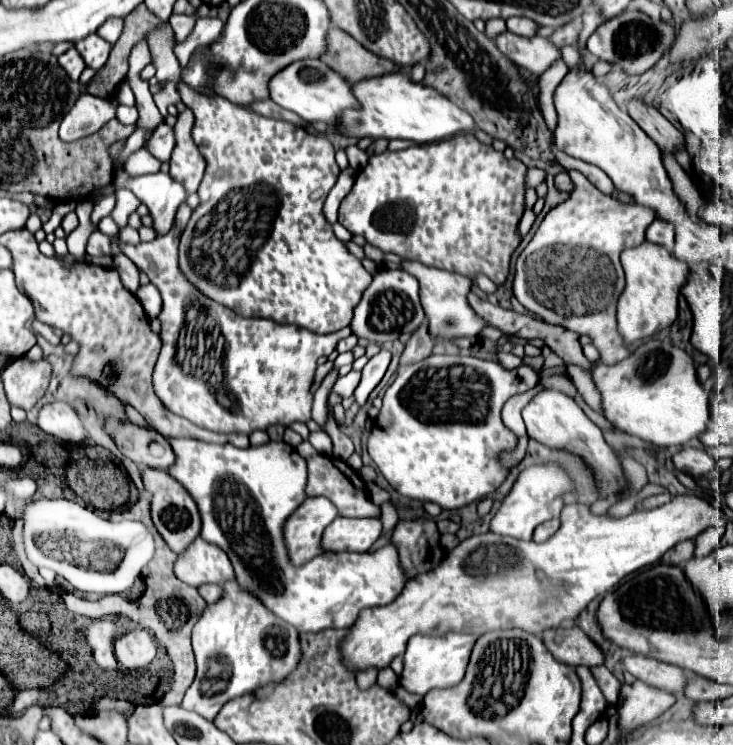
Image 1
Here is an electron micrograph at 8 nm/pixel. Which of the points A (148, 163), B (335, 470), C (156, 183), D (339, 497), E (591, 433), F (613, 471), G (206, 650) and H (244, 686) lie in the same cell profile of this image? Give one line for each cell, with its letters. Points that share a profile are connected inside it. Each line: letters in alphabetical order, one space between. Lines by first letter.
A
B D
C
E F
G H

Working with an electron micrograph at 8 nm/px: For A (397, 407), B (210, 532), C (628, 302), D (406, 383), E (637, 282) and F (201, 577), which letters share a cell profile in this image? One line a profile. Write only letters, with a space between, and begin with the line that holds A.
A D
B
C E
F

